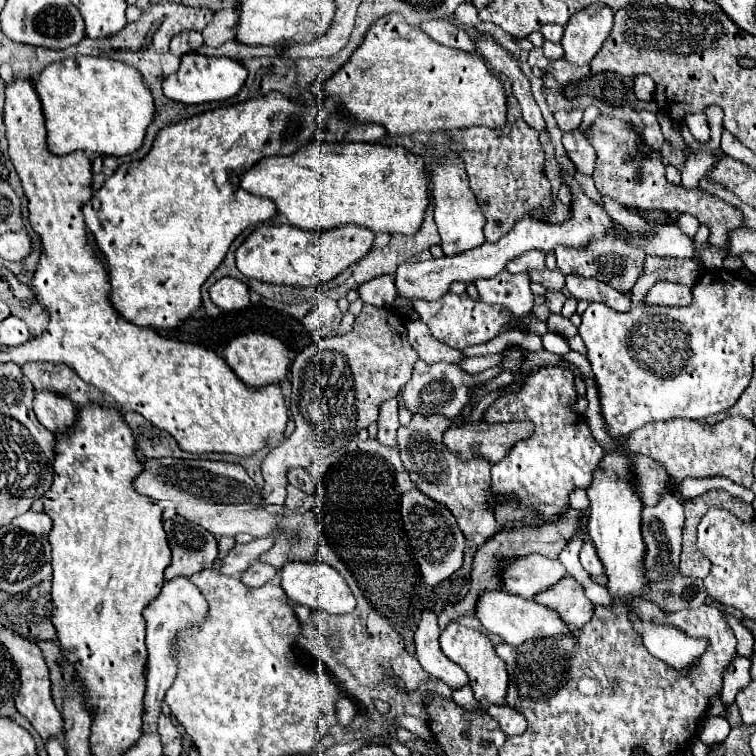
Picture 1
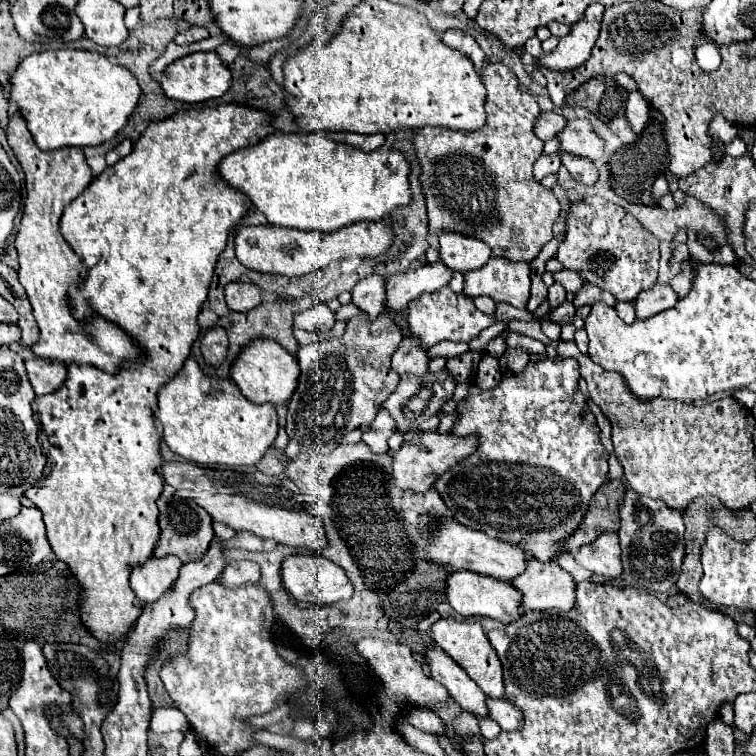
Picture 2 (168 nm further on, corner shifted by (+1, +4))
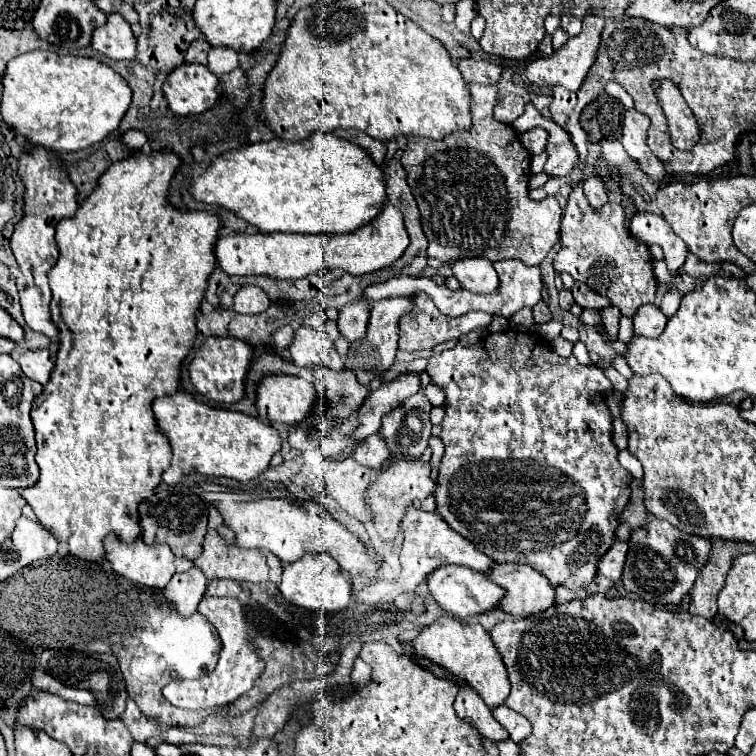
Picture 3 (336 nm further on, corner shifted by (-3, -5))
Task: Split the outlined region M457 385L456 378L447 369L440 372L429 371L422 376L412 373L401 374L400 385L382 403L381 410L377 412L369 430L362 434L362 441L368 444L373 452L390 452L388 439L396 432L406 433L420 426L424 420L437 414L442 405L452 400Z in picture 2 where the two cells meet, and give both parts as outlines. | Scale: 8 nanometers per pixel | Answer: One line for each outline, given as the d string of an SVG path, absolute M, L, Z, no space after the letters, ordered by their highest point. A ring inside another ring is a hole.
M447 369L440 372L429 371L422 376L412 373L401 374L400 385L382 403L382 407L396 420L397 432L406 433L437 414L442 405L452 400L457 385L456 378Z
M383 407L377 412L368 431L362 434L362 441L368 444L373 452L390 452L388 439L397 432L396 420Z

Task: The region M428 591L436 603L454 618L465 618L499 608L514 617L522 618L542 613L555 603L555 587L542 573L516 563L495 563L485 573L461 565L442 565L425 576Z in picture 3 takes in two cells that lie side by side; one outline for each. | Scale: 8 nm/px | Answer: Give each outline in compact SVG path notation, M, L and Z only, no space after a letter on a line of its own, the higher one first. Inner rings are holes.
M495 563L485 575L505 592L498 608L514 617L537 615L555 603L555 587L528 565Z
M442 565L425 576L428 591L436 603L454 618L465 618L480 613L487 613L498 607L501 596L505 594L499 585L488 580L485 573L480 573L461 565Z

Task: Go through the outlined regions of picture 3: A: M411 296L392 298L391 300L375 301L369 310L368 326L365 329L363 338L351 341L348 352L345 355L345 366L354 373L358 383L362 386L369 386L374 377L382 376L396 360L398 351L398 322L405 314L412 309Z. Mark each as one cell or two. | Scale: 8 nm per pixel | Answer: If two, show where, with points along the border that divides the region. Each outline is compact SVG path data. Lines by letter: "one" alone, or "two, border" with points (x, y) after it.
A: one

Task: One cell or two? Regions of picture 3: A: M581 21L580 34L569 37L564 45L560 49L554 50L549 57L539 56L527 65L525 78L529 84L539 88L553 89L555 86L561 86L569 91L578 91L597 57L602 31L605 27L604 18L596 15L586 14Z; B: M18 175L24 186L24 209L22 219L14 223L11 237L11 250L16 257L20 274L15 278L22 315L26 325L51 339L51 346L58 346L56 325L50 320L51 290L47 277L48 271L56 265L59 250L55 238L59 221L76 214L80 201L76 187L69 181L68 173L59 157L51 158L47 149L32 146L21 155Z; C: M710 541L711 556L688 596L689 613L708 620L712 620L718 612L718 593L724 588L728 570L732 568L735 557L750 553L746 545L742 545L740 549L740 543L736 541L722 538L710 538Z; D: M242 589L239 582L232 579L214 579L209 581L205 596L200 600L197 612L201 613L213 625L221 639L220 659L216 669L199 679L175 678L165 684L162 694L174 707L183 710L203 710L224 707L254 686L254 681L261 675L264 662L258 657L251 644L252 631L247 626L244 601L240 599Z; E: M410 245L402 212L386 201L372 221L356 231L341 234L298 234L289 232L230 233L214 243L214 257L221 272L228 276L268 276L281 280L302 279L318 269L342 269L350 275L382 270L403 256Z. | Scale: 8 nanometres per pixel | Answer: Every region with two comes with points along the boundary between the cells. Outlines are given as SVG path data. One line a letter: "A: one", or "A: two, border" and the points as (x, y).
A: one
B: one
C: one
D: two, border (205, 596), (222, 597), (239, 598)
E: one

